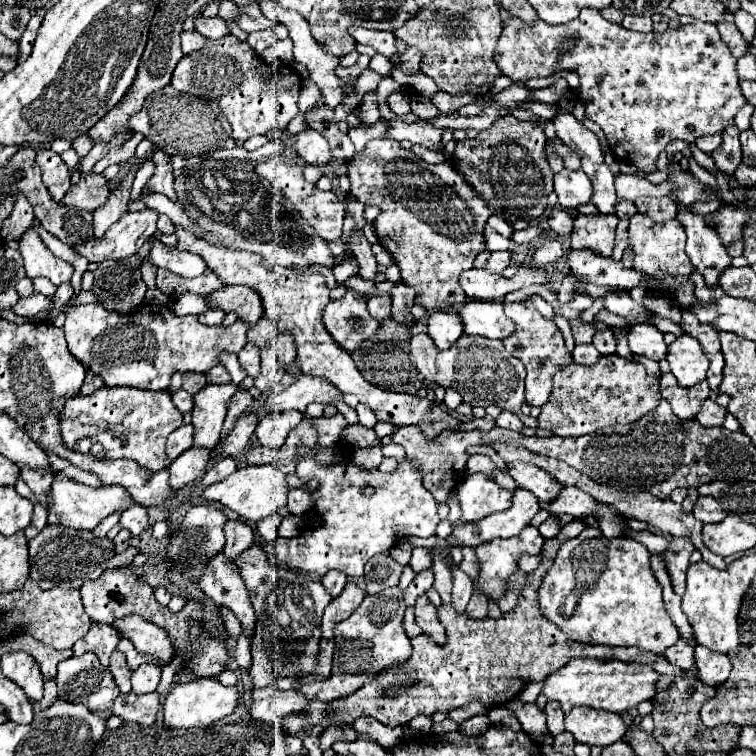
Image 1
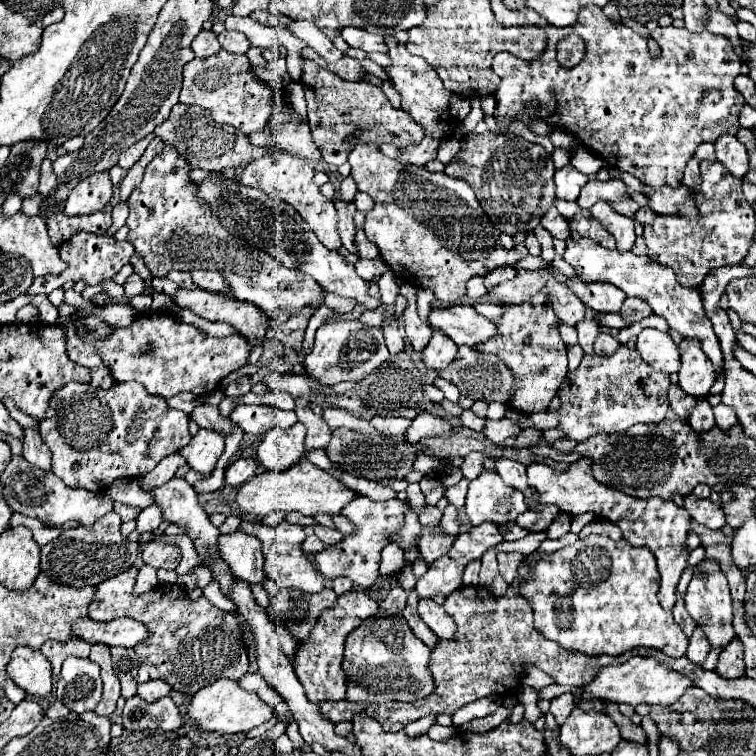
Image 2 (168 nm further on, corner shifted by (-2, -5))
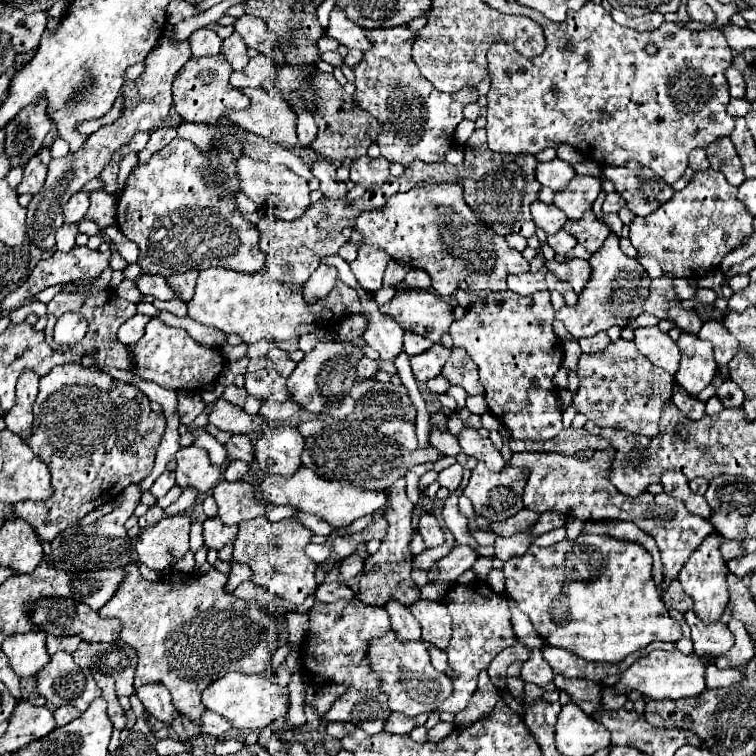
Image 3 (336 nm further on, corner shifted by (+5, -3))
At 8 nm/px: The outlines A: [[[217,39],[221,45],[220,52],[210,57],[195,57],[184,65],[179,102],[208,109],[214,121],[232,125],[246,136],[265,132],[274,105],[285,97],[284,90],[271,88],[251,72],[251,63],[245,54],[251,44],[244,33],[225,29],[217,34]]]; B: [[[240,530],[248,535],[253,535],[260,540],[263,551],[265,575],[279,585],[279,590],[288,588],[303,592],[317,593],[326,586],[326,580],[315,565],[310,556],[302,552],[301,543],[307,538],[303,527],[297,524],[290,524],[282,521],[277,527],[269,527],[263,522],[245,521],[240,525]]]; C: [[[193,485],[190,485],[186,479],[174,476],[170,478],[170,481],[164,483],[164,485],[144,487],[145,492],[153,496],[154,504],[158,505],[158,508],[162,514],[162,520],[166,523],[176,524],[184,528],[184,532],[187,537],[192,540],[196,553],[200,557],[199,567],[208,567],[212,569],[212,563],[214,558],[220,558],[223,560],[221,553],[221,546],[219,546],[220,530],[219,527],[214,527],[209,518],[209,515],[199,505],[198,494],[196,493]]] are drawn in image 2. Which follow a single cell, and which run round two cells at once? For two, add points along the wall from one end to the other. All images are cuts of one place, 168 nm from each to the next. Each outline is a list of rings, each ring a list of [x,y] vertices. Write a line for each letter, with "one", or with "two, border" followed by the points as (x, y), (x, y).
A: two, border (221, 48), (230, 52), (244, 54)
B: one
C: one

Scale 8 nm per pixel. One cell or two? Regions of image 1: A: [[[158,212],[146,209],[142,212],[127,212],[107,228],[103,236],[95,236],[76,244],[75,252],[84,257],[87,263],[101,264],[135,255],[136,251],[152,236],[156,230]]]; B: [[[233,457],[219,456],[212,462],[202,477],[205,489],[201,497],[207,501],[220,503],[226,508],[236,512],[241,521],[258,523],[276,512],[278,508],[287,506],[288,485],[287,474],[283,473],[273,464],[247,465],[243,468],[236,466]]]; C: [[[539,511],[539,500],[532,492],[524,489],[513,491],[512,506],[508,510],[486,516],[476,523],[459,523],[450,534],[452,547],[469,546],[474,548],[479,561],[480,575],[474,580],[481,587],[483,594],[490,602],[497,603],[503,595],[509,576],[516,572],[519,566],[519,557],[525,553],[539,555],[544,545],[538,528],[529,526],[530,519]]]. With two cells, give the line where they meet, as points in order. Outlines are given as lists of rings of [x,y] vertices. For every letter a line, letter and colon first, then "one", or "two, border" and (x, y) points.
A: one
B: two, border (237, 469), (224, 479), (205, 487)
C: two, border (528, 526), (525, 526), (513, 536), (506, 538), (496, 537), (486, 540), (475, 549)

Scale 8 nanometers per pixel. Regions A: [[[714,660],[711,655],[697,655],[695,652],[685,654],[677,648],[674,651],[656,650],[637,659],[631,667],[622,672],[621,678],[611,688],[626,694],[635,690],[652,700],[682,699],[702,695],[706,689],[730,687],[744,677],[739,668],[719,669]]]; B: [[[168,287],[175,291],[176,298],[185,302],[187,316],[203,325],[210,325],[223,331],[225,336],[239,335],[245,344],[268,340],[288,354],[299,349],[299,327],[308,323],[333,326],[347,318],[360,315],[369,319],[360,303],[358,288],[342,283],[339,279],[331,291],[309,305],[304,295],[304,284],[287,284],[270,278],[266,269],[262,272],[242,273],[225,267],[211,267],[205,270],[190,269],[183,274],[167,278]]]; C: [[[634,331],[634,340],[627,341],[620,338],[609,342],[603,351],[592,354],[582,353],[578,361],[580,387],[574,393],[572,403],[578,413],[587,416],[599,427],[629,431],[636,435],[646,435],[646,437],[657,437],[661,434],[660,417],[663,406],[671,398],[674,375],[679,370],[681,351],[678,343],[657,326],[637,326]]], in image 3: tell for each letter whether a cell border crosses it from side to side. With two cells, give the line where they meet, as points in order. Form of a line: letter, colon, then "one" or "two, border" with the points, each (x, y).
A: two, border (713, 664), (710, 664), (705, 669), (704, 679), (705, 685), (708, 688)
B: two, border (200, 270), (195, 282), (193, 296), (187, 304)
C: two, border (634, 340), (636, 348), (650, 362), (673, 376)

